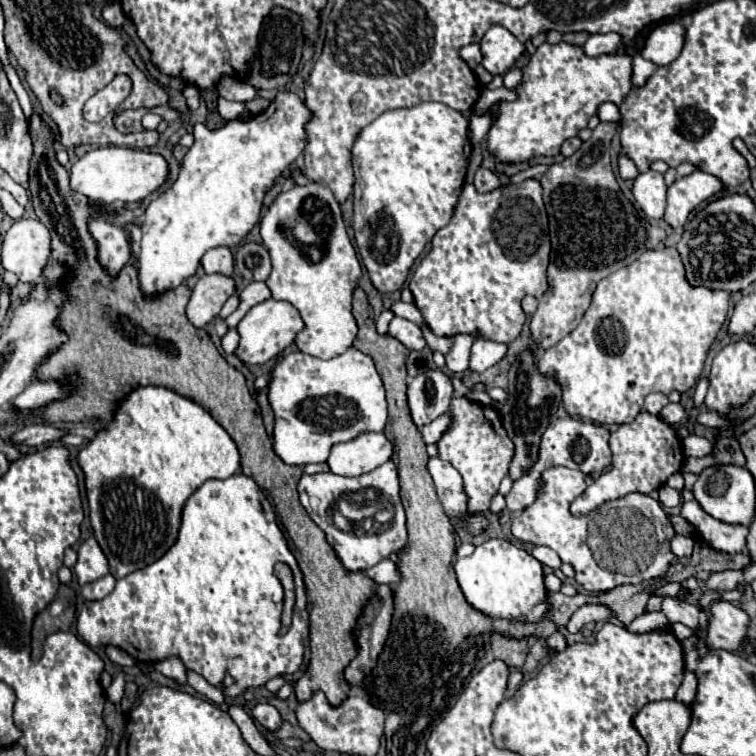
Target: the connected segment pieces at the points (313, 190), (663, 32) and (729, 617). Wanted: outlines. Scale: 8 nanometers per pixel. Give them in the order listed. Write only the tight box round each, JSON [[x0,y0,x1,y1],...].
[[261,182,361,358],[641,22,685,66],[705,600,749,650]]

